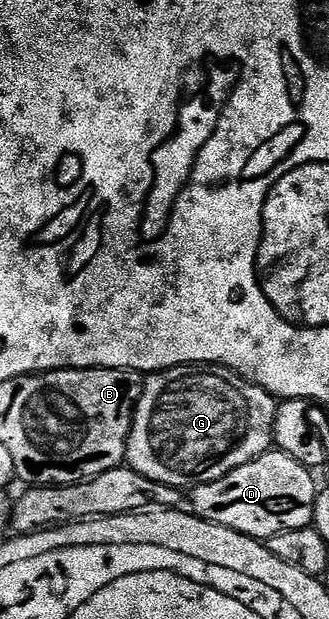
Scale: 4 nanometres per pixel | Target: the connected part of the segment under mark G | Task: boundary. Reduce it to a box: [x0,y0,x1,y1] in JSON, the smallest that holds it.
[125,366,275,490]

